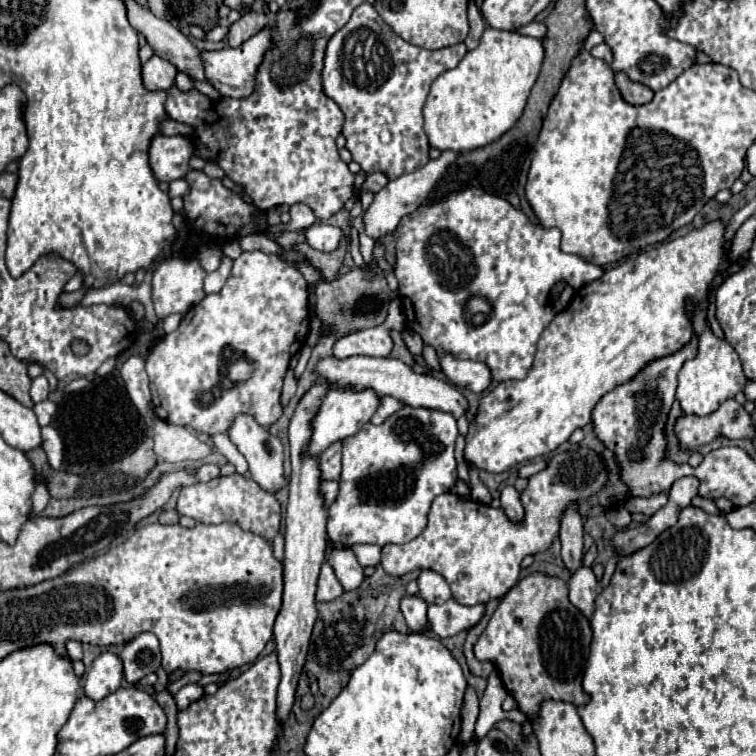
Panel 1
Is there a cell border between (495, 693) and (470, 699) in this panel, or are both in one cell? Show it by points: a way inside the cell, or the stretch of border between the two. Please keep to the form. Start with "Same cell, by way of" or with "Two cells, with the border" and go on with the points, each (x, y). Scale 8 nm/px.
Two cells, with the border (473, 743), (474, 729), (480, 712), (479, 699)

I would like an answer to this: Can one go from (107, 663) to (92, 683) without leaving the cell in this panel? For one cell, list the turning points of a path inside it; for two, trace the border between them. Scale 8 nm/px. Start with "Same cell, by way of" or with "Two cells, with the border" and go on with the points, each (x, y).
Same cell, by way of (100, 673)

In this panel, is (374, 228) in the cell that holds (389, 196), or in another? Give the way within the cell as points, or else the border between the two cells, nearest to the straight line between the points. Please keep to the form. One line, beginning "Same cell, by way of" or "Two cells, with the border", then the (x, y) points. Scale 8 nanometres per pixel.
Same cell, by way of (382, 210)

